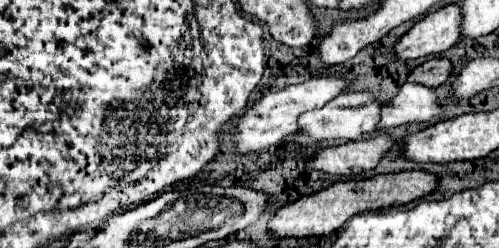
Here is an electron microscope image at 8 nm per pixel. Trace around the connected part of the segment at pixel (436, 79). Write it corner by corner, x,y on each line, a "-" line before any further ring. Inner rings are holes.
443,57
443,59
429,59
423,65
415,67
411,71
411,75
407,77
407,81
411,83
423,83
427,87
439,87
443,83
447,83
447,79
453,73
453,63

